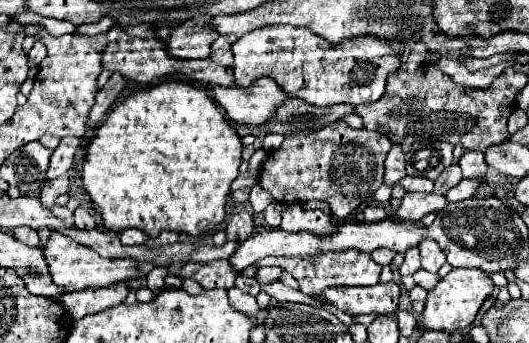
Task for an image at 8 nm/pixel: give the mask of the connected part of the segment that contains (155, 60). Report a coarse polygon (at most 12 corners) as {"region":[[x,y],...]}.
{"region":[[107,32],[103,70],[149,84],[183,74],[233,86],[233,70],[171,60],[157,38]]}

